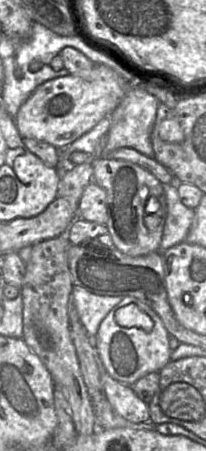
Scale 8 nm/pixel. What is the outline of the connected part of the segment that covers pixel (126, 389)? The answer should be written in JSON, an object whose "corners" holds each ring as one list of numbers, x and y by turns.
{"corners":[[98,359,101,382,106,398,114,410,132,423,150,421,148,404,141,400,133,391,131,385,114,379]]}

